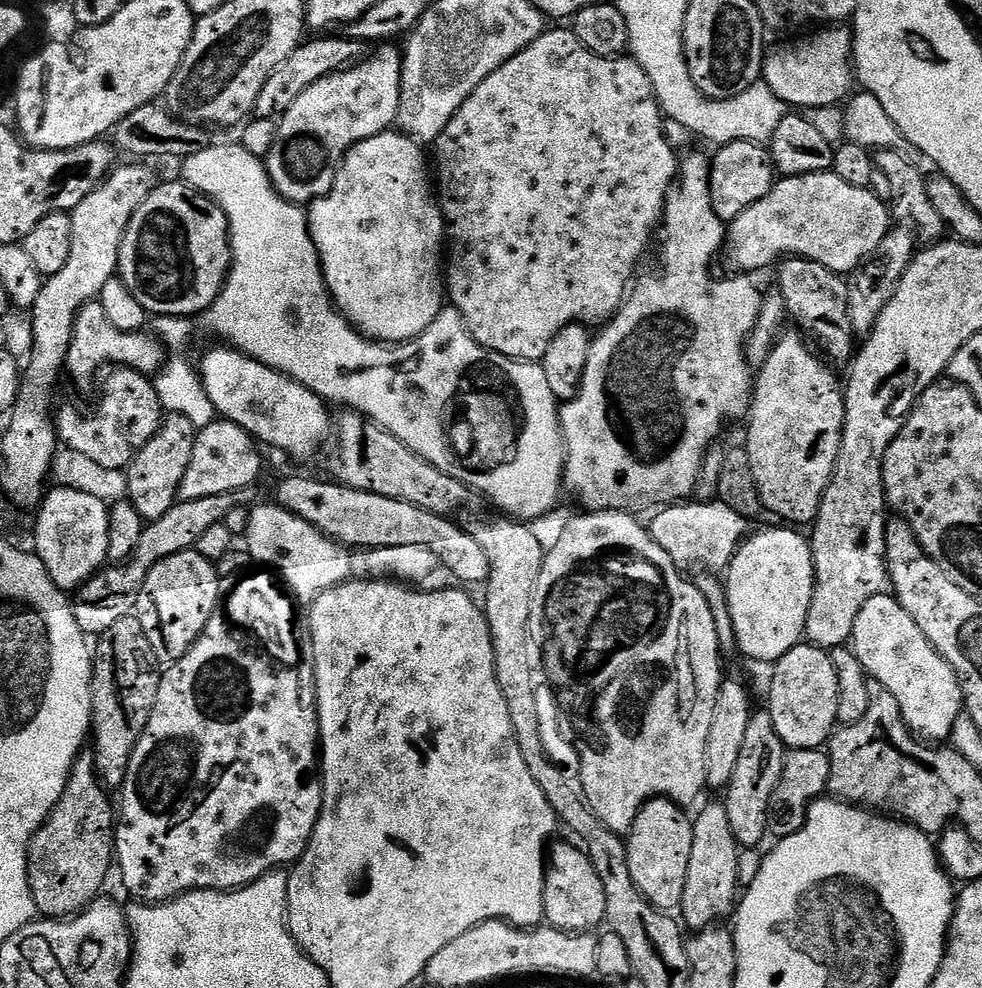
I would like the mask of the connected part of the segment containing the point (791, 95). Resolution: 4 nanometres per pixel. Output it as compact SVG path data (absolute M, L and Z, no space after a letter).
M824 26L813 32L816 33L805 40L778 45L764 57L763 83L774 90L784 105L792 107L793 104L796 110L839 105L849 99L854 88L851 31L844 26Z

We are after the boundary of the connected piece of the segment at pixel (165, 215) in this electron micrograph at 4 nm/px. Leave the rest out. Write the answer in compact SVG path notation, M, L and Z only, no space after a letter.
M183 182L157 183L146 202L130 218L120 243L118 278L142 302L144 311L157 316L199 317L220 297L224 282L232 267L232 245L228 235L226 214L203 192L189 188Z

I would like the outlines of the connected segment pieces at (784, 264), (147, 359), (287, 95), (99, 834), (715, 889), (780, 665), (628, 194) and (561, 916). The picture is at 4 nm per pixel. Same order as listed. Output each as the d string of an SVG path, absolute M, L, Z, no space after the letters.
M804 256L781 259L775 272L780 283L778 295L784 300L790 320L801 328L797 329L823 353L829 365L851 365L854 359L854 331L848 317L847 279L841 273L831 272L826 266Z
M99 299L90 301L80 307L76 314L76 321L72 327L72 341L68 351L66 365L67 375L72 375L76 384L88 384L92 375L103 364L119 366L121 368L133 368L135 372L145 374L159 373L166 360L165 345L157 339L151 331L141 330L138 332L123 332L104 319L104 311Z
M332 34L321 35L324 36L321 40L305 39L299 48L292 51L290 58L286 58L286 62L282 62L282 66L278 66L278 70L274 70L274 74L270 74L270 78L266 78L266 86L262 86L254 109L255 115L259 119L276 120L283 116L290 110L290 106L294 106L294 102L298 102L300 95L306 90L310 90L310 86L314 86L314 82L349 67L365 55L365 45L361 41L350 40L343 35L340 35L341 37L328 35Z
M87 754L77 756L62 798L28 843L28 885L41 917L53 920L71 918L85 911L101 895L100 887L108 876L108 867L114 864L114 833L118 823L114 800L108 796L111 796L109 789L101 784L96 774L95 759Z
M723 803L708 804L700 813L695 813L692 829L694 830L694 846L690 850L690 866L686 869L686 890L682 894L678 912L679 915L684 915L685 925L688 923L692 928L708 928L715 920L720 920L723 916L731 917L738 903L738 860L741 847L730 830L728 810Z
M801 642L790 649L782 659L776 661L774 671L776 671L776 680L768 684L768 704L766 704L767 712L776 718L774 730L788 748L823 749L837 727L838 677L834 675L834 662L831 655L814 644Z
M567 27L556 28L553 32L552 29L546 30L476 87L454 118L450 118L446 130L442 130L434 142L435 148L434 180L440 183L438 203L444 213L446 248L452 251L446 256L446 296L451 307L462 314L468 333L481 346L511 360L540 362L552 339L566 326L575 323L603 326L615 316L637 275L636 263L643 258L652 240L652 231L655 228L657 231L661 223L664 202L678 175L677 153L666 142L660 105L650 86L650 78L646 78L646 70L642 70L640 63L627 55L594 54L586 50L586 46L582 46Z
M553 843L546 852L544 870L544 920L551 927L573 934L588 934L599 924L605 923L606 890L602 890L602 878L598 878L598 870L594 870L594 862L588 857L583 847L575 848L572 844Z

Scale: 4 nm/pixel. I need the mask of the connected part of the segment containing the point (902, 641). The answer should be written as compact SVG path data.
M881 592L862 606L850 644L869 677L894 694L904 720L917 737L940 742L951 735L953 722L963 709L960 681L895 595Z

